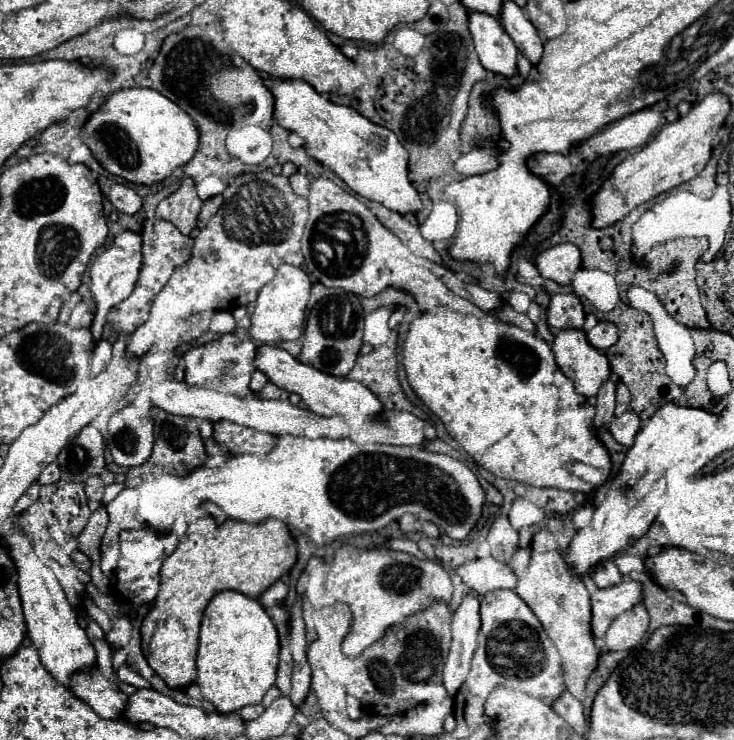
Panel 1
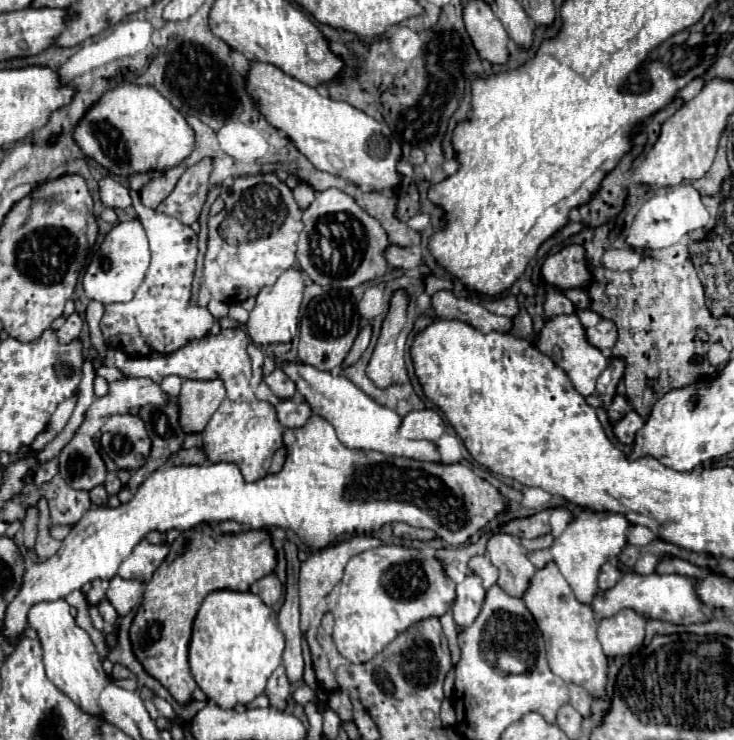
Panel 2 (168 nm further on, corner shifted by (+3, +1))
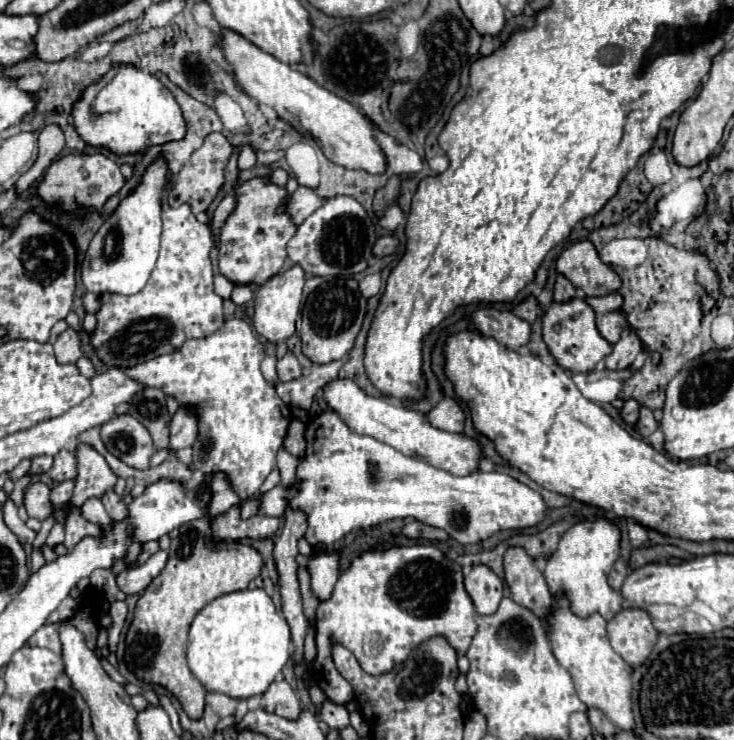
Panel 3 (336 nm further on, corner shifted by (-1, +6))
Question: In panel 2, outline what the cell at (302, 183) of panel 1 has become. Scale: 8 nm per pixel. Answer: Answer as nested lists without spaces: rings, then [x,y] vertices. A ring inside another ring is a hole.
[[[299,183],[299,185],[293,189],[293,195],[295,195],[295,201],[299,203],[299,209],[305,211],[305,209],[311,205],[311,201],[313,201],[315,191],[313,191],[307,183]]]

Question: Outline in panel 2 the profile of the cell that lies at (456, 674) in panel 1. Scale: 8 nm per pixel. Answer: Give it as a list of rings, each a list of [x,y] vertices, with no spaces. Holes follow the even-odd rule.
[[[469,575],[457,585],[457,601],[453,605],[453,615],[479,615],[485,601],[485,587],[479,575]]]

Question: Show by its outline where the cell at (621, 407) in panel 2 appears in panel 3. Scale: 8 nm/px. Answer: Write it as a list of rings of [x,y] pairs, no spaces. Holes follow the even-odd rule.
[[[633,398],[625,400],[625,404],[623,404],[623,408],[621,408],[621,416],[623,416],[623,420],[625,420],[627,424],[635,426],[637,416],[639,416],[639,402],[633,400]]]

